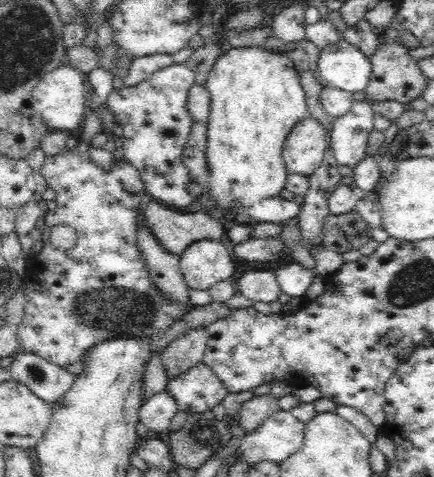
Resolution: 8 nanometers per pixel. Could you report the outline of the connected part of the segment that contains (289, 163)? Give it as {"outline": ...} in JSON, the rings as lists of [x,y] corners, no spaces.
{"outline":[[[314,118],[296,124],[286,139],[282,154],[287,172],[310,176],[326,150],[326,131]]]}

